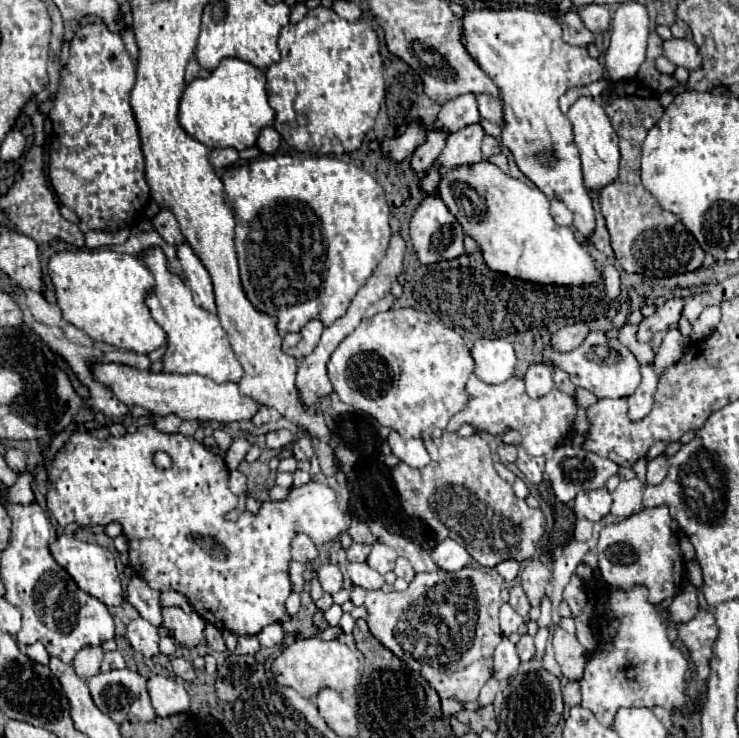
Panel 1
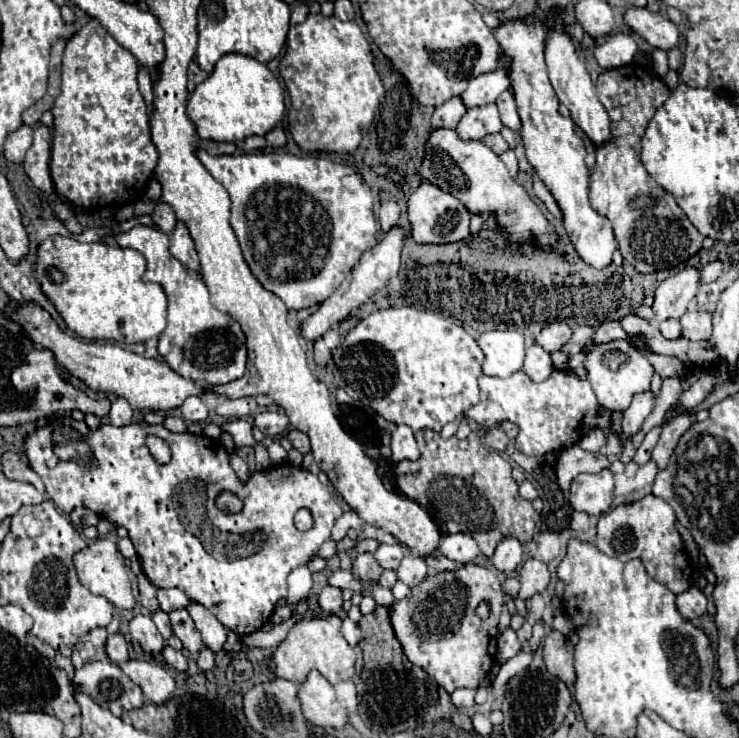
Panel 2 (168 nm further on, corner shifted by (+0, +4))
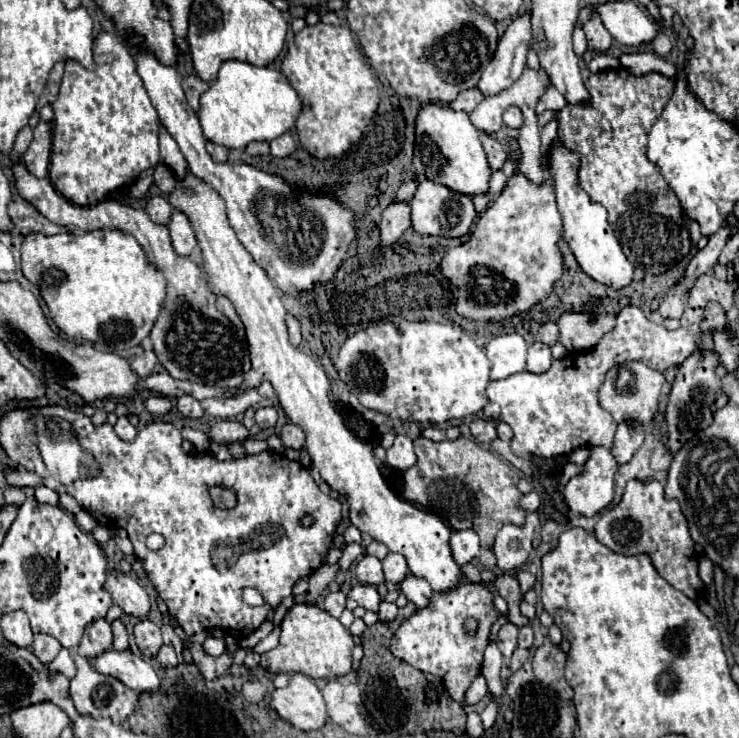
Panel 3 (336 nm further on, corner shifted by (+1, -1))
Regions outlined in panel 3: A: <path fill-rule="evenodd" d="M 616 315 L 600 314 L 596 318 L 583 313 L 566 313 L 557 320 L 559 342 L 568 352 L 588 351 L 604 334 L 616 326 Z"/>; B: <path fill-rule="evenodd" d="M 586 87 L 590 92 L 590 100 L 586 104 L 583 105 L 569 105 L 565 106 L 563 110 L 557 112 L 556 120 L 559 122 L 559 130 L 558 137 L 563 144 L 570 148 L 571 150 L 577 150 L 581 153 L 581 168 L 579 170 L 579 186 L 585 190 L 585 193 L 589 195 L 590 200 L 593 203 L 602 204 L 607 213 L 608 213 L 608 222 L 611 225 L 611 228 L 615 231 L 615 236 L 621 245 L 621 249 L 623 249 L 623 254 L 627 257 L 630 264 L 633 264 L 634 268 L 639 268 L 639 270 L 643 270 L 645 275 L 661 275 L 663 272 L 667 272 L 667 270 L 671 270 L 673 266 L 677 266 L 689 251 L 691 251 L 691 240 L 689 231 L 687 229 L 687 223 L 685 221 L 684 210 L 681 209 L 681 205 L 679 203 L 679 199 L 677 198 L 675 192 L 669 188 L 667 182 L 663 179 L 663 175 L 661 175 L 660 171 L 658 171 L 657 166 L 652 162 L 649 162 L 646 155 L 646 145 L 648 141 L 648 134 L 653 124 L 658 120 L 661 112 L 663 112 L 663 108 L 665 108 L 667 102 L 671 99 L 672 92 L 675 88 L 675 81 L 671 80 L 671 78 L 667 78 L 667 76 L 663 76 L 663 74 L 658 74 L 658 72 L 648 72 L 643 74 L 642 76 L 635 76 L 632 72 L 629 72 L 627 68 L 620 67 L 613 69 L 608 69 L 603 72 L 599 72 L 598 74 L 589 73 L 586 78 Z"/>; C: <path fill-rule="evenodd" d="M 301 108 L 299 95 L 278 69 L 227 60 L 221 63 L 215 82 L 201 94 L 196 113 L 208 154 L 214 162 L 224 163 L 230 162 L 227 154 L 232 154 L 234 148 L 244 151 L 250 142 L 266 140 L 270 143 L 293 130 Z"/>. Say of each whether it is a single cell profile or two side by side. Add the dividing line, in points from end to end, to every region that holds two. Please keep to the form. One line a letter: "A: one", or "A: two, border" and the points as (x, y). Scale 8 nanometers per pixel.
A: one
B: one
C: two, border (206, 141), (209, 140), (224, 145), (232, 150)

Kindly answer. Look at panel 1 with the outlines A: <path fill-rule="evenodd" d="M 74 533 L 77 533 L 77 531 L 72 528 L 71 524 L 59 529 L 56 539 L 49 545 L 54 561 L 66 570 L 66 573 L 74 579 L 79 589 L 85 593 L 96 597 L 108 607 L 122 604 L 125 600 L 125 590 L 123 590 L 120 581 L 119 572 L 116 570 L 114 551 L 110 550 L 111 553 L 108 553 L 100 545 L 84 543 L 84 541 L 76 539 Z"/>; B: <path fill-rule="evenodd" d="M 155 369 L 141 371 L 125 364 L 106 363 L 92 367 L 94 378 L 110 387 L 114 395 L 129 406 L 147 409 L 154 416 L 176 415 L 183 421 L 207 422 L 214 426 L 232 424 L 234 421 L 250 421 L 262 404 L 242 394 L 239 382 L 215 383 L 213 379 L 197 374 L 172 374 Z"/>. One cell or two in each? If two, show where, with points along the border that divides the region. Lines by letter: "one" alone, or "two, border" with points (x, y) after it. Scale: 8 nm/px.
A: one
B: one

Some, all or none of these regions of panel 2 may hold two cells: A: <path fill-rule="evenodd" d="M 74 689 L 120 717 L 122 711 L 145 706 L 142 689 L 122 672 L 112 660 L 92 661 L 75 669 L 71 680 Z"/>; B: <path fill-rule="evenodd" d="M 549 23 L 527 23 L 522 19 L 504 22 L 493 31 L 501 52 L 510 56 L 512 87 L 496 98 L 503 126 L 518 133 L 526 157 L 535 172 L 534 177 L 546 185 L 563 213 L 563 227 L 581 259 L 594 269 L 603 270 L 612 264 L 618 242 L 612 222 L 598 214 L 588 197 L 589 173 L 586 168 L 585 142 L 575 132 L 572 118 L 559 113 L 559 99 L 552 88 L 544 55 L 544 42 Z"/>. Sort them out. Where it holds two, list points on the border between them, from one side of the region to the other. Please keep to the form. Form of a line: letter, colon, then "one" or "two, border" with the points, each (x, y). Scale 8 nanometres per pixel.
A: one
B: two, border (512, 89), (516, 103), (516, 112), (521, 123), (519, 132)

